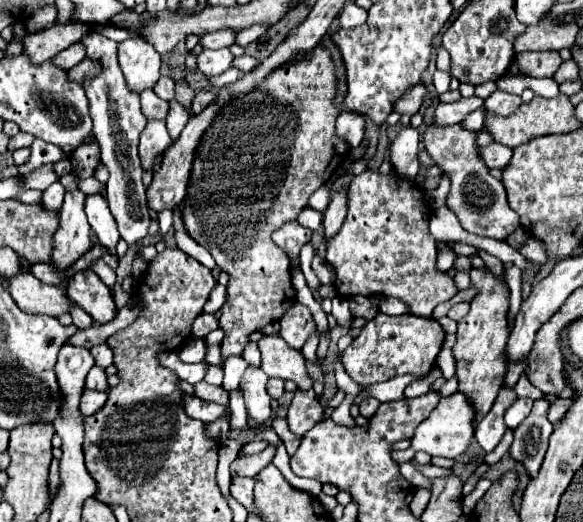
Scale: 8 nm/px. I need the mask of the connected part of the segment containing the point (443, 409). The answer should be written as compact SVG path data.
M454 393L446 399L442 399L436 409L430 413L430 417L420 423L420 427L416 429L416 435L411 439L411 446L405 450L392 451L391 457L398 463L409 462L417 451L426 451L430 455L438 455L438 457L448 457L448 459L456 459L460 457L468 443L472 441L474 433L472 433L472 407L468 405L466 397L462 393Z

